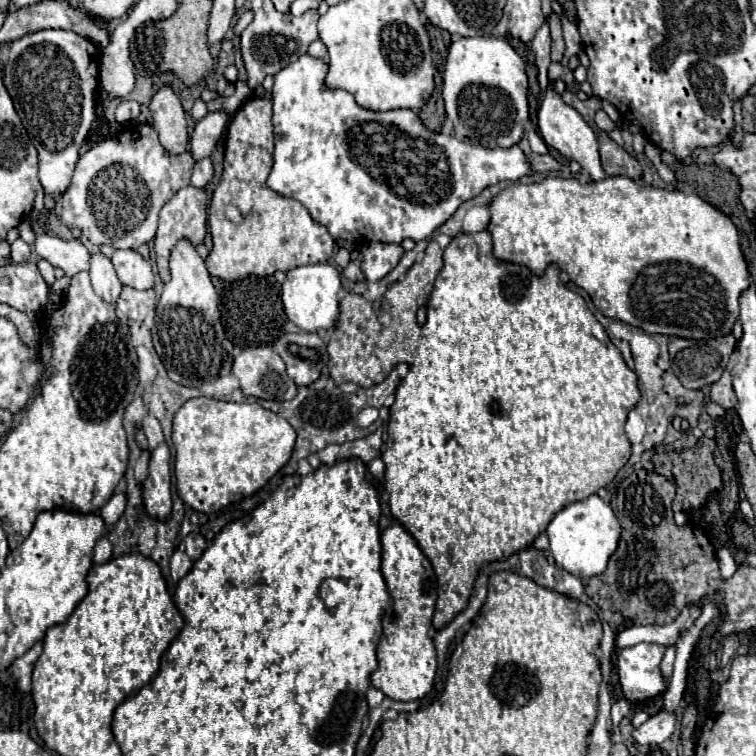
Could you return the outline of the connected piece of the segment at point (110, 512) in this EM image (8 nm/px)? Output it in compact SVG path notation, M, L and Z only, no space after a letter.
M118 492L118 494L114 494L112 498L110 498L110 502L104 506L104 508L100 508L100 518L104 520L104 524L110 528L112 524L116 524L116 520L122 516L122 512L124 512L124 506L126 506L126 494L122 494L122 492Z

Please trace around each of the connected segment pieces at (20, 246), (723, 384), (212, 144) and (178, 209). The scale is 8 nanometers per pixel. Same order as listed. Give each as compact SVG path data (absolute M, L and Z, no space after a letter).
M18 238L12 242L12 254L10 256L12 256L14 263L26 262L30 256L30 246L22 238Z
M724 372L722 378L716 384L712 384L710 398L712 398L712 402L720 404L726 410L730 410L730 408L736 406L738 400L736 400L736 394L734 394L734 388L732 388L732 378L730 378L728 372Z
M216 110L216 112L208 112L194 128L192 132L192 140L190 140L190 152L194 156L194 160L202 160L202 158L210 158L212 150L216 148L224 128L228 122L228 114L224 110Z
M192 185L179 190L170 202L160 210L160 226L154 238L154 252L156 252L156 268L160 274L162 282L170 280L170 270L168 270L168 258L172 248L176 246L178 240L188 240L192 246L198 246L206 238L206 220L208 220L208 196L204 188L197 188Z

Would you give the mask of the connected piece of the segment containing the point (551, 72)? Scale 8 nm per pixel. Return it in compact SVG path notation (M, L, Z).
M556 62L556 64L552 64L552 66L548 68L548 76L550 76L552 80L566 80L566 82L568 82L570 76L572 76L572 72L570 72L568 66Z

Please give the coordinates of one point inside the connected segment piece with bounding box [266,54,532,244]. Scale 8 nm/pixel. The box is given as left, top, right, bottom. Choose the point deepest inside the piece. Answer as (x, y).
(367, 176)

